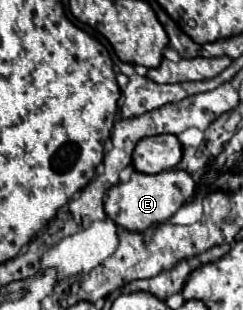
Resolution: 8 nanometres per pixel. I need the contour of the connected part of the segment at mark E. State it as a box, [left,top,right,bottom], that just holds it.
[104,169,196,233]

